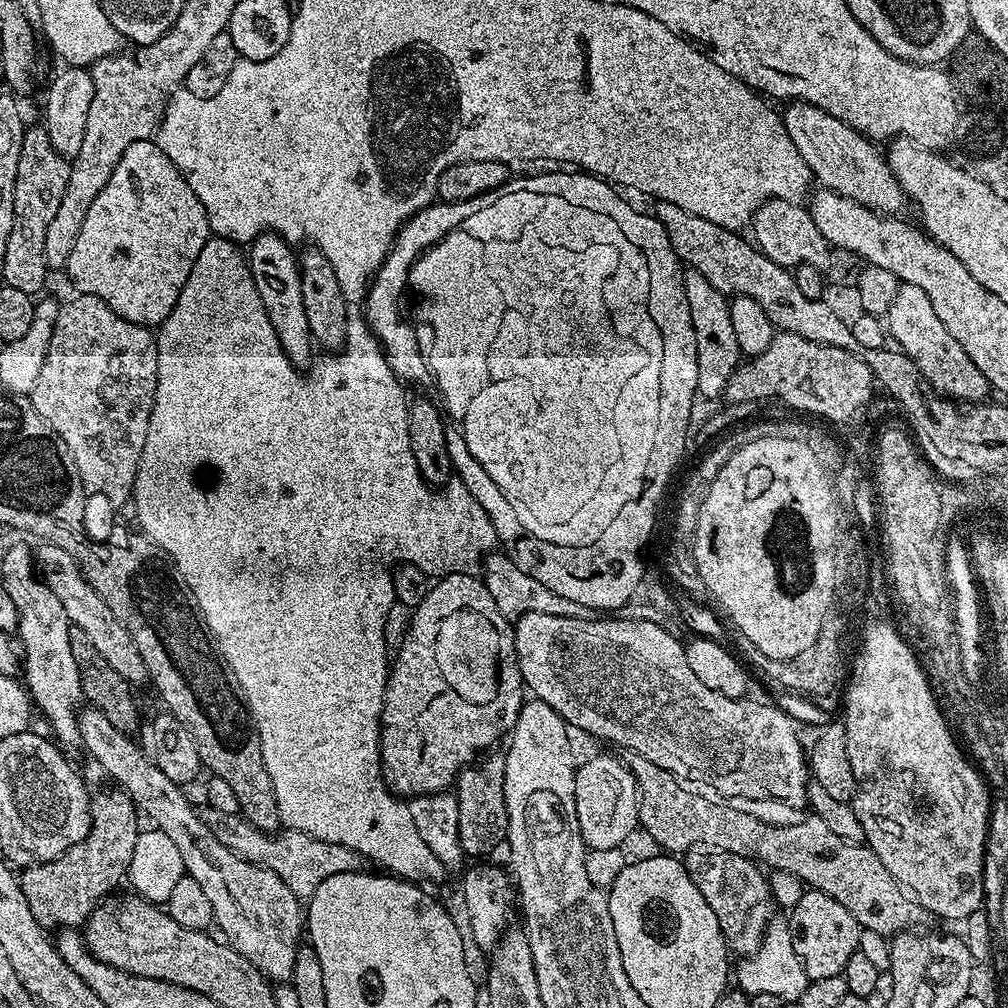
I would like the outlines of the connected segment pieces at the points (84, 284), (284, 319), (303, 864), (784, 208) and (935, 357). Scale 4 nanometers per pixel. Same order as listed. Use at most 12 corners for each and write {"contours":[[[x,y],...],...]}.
{"contours":[[[155,139],[118,158],[68,259],[135,324],[174,310],[206,210]],[[276,232],[247,245],[284,356],[313,363],[300,261]],[[240,814],[199,816],[238,858],[307,898],[334,874],[362,872],[350,846],[263,832]],[[767,200],[752,218],[760,252],[789,270],[823,269],[829,242],[811,211]],[[901,284],[886,332],[937,393],[980,402],[988,379],[922,286]]]}

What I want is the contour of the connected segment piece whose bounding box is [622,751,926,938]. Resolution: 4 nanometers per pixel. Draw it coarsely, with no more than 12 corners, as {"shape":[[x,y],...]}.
{"shape":[[625,751],[639,827],[668,854],[747,856],[886,937],[923,906],[822,818],[779,828]]}

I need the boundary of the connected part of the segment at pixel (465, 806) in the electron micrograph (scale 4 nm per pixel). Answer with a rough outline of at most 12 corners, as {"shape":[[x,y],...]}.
{"shape":[[485,755],[454,781],[468,858],[508,835],[504,757]]}

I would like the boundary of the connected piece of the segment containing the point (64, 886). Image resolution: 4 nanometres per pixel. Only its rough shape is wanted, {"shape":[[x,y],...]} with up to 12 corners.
{"shape":[[108,786],[92,825],[18,883],[46,930],[79,929],[127,877],[135,804]]}

